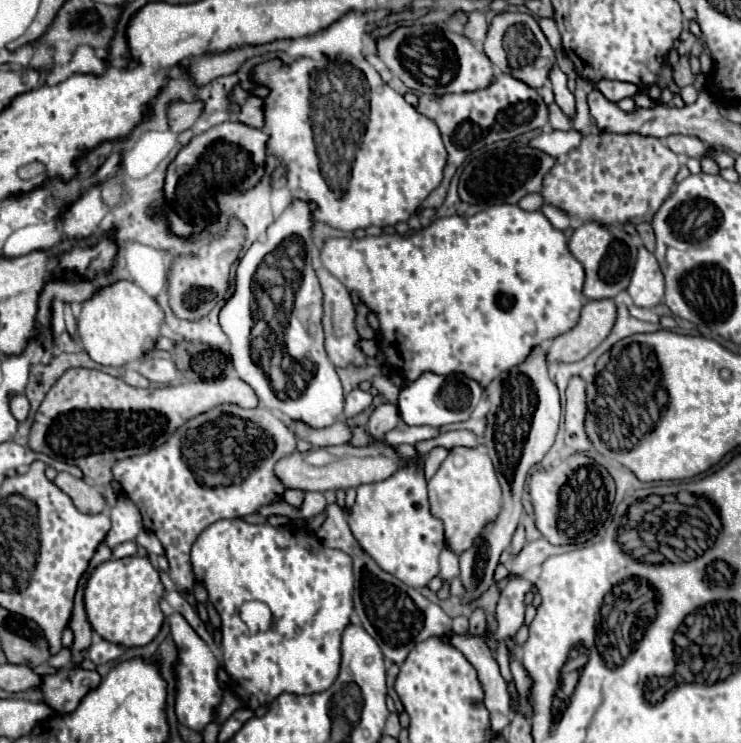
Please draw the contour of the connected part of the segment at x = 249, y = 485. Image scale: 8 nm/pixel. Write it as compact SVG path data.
M223 404L185 422L169 438L169 442L165 442L157 450L151 450L141 456L125 458L113 466L115 480L121 484L123 492L139 508L145 528L153 530L159 542L163 544L165 556L169 560L169 576L175 588L194 608L196 608L196 599L193 596L195 574L189 560L189 550L193 542L209 524L217 520L243 518L255 514L261 506L281 500L285 486L283 482L279 482L279 478L275 478L273 468L275 462L279 462L279 458L295 452L295 442L297 442L295 434L291 434L291 428L275 412L267 408L243 410L233 404Z

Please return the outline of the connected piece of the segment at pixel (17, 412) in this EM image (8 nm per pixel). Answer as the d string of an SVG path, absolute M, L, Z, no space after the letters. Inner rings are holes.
M17 394L17 396L11 398L11 412L13 412L13 416L15 416L19 422L25 422L25 420L27 420L29 410L31 410L29 400L27 400L23 394Z

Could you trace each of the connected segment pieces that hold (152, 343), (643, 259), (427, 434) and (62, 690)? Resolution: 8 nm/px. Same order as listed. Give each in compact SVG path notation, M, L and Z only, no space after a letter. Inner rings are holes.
M117 282L97 292L91 300L83 302L77 332L85 352L97 364L117 368L135 360L143 362L147 358L147 352L155 350L161 336L163 318L165 314L161 312L159 304L139 286L135 286L133 282Z
M639 248L639 258L631 276L631 284L627 288L633 302L641 308L653 308L663 302L663 274L657 258Z
M399 422L399 426L395 426L393 430L389 430L383 438L383 442L391 444L391 446L399 446L399 444L411 444L415 446L417 442L435 438L439 434L439 428L433 426L407 426L403 422Z
M61 668L53 676L43 676L41 690L45 694L45 702L55 712L69 714L99 684L101 684L101 676L95 670Z

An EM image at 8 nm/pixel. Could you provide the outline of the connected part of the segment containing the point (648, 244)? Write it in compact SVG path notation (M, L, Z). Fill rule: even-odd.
M641 222L641 224L637 224L635 228L637 228L637 232L639 232L639 238L641 238L643 246L653 252L653 250L655 250L655 234L653 234L653 228L651 228L647 222Z

